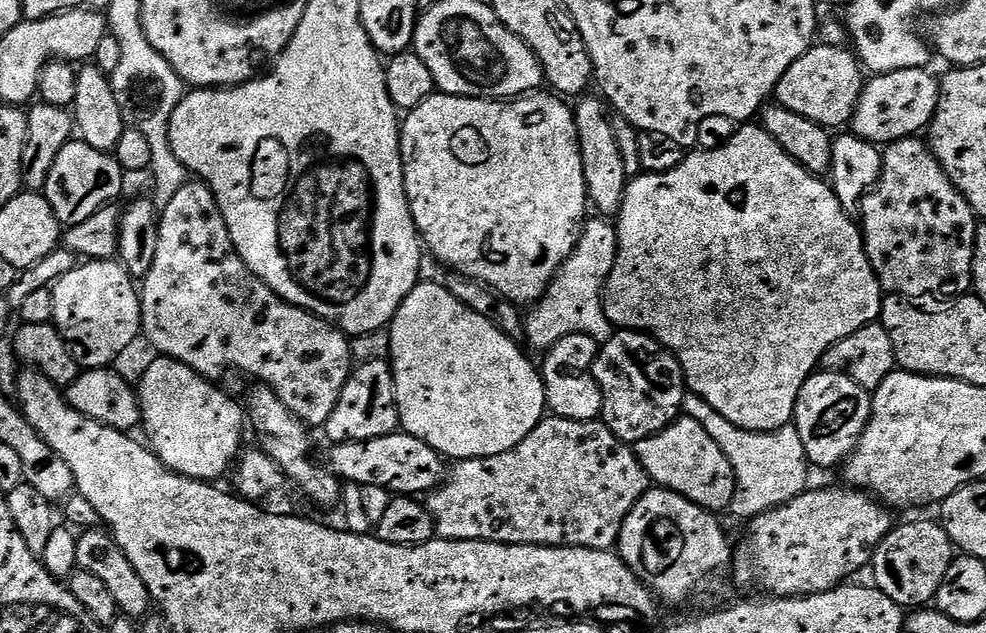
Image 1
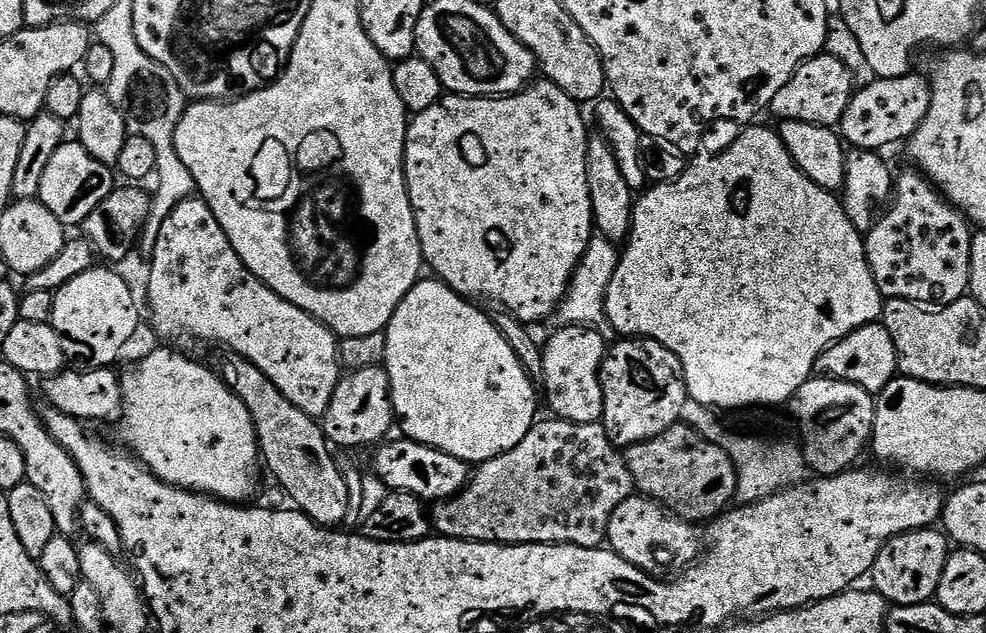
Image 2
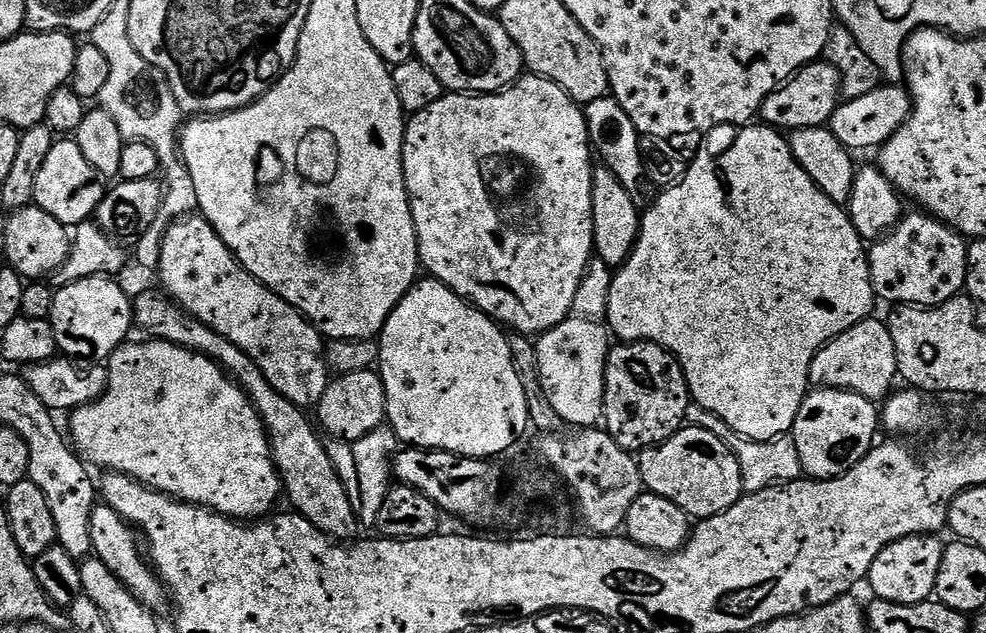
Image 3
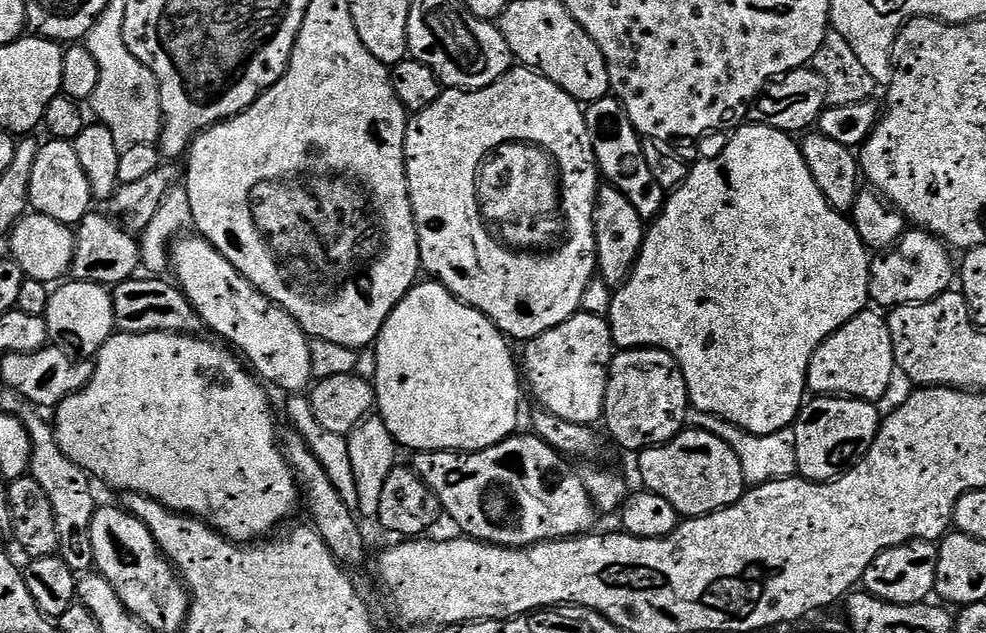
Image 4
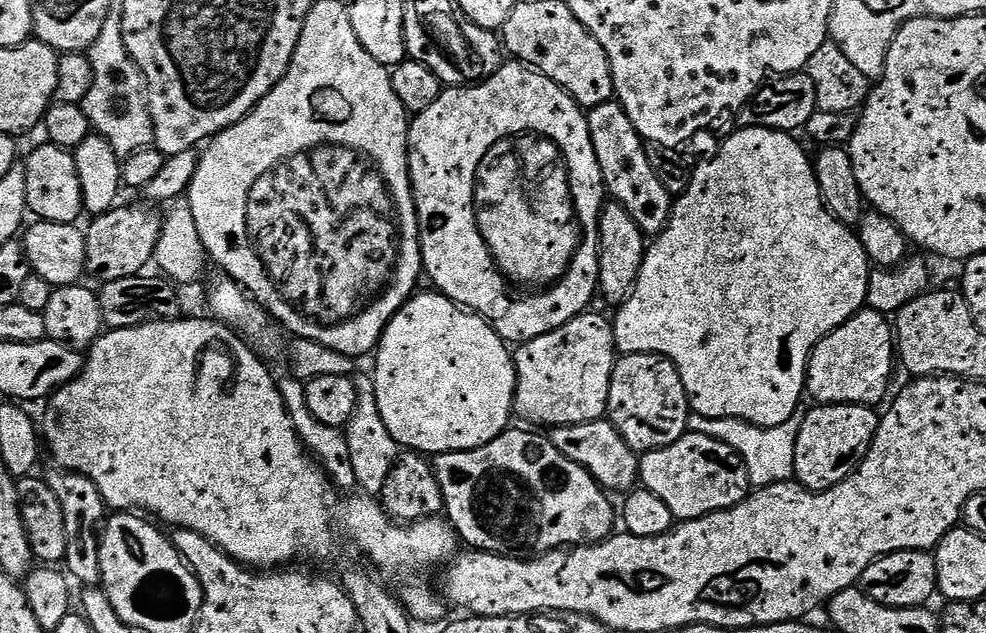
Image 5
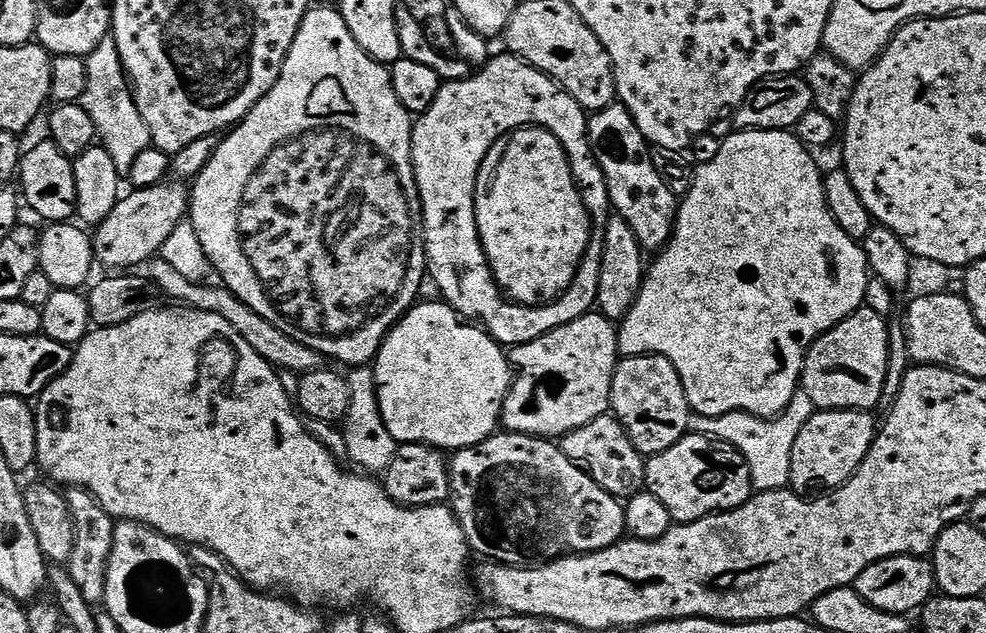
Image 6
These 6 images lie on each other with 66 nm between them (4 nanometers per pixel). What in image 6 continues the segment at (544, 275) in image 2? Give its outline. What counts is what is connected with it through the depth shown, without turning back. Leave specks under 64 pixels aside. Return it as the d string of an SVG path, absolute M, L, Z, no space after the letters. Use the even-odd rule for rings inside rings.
M511 54L503 55L493 55L479 72L465 80L447 81L441 87L438 98L434 98L434 106L419 113L412 126L412 169L416 175L416 188L420 192L426 268L430 280L444 295L441 296L443 303L450 305L465 321L475 322L483 328L496 339L497 344L515 346L537 340L558 326L574 322L593 311L598 294L604 227L610 215L610 201L604 175L592 154L592 147L588 145L589 117L585 109L569 92L565 92L525 60ZM521 132L544 132L556 140L567 164L573 192L580 200L580 208L584 208L584 220L588 220L588 240L584 240L584 252L580 252L580 260L576 260L576 268L572 268L572 280L568 280L568 284L564 284L564 288L560 288L552 300L536 300L536 304L528 304L528 300L516 300L516 296L512 296L512 292L500 284L500 276L496 276L496 268L492 268L492 256L488 256L488 248L484 248L480 212L476 212L479 205L478 177L492 149L500 149L509 140L510 134L519 135Z

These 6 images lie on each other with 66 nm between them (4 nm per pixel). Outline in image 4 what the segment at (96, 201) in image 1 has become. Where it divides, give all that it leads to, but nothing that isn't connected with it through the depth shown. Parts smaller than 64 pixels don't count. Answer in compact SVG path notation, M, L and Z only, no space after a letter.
M55 138L47 142L41 143L38 158L34 158L28 202L32 212L41 212L58 222L75 226L93 207L94 197L90 190L90 182L86 178L86 170L82 170L82 162L78 162L75 143Z

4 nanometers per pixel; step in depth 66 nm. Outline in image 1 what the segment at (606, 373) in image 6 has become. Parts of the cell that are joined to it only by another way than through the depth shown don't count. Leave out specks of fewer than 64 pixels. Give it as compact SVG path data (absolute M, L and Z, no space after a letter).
M570 334L547 349L548 356L542 363L544 393L548 399L546 408L553 416L567 420L595 420L603 413L602 394L592 376L592 364L596 360L598 341L586 334Z

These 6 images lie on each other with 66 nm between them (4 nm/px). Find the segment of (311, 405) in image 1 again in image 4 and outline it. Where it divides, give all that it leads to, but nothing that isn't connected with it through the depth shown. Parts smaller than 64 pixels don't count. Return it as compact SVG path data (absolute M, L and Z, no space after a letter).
M199 234L177 240L172 246L170 268L173 273L176 271L175 283L204 319L205 329L217 332L221 341L229 340L261 381L277 384L284 394L303 393L313 383L310 337L287 310L266 298L238 269L230 266L209 240Z

